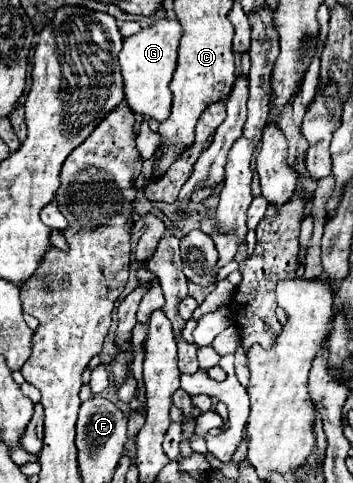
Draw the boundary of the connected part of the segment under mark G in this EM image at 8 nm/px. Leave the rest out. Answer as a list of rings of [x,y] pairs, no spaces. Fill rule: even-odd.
[[[161,18],[153,26],[139,30],[137,34],[123,40],[123,50],[119,52],[119,64],[125,78],[125,98],[133,112],[145,114],[157,122],[163,122],[171,114],[173,94],[169,84],[177,66],[177,48],[183,36],[183,28],[177,20]]]

